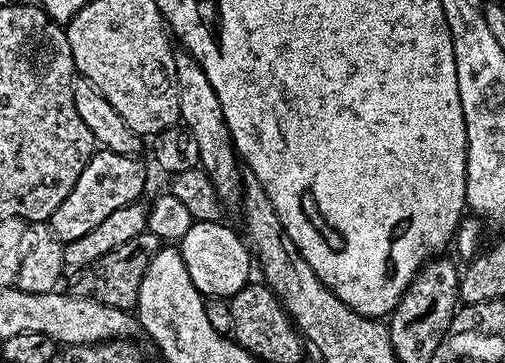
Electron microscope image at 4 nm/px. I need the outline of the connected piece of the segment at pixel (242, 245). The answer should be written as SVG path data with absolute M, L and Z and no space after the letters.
M195 221L192 227L188 227L188 235L184 235L180 243L180 252L184 267L188 267L188 276L203 298L229 299L235 297L245 285L251 284L251 250L240 236L239 230L237 233L236 230L229 229L222 221Z

